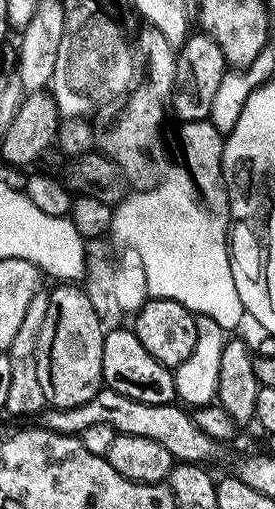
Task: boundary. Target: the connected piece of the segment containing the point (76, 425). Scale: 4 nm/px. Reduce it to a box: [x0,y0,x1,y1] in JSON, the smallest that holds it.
[43,388,215,465]

